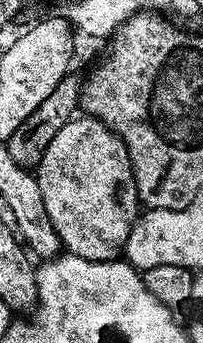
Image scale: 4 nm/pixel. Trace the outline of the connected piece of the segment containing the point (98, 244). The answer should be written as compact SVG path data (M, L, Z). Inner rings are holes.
M76 116L53 136L35 174L45 200L49 224L57 232L62 249L90 262L114 262L124 253L131 229L141 213L141 203L127 145L103 122L90 116Z

